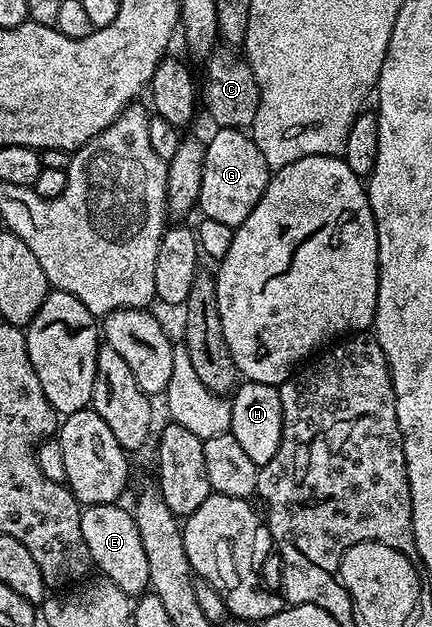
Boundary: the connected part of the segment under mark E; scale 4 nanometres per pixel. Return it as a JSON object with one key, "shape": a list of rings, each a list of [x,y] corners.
{"shape":[[[109,504],[107,506],[90,506],[87,507],[80,515],[80,523],[82,524],[82,540],[86,540],[86,548],[92,557],[92,565],[103,577],[113,581],[126,595],[139,596],[149,589],[148,581],[150,580],[150,568],[146,565],[146,552],[142,549],[142,536],[138,536],[138,524],[136,523],[133,511],[131,509],[123,510],[123,505]]]}

